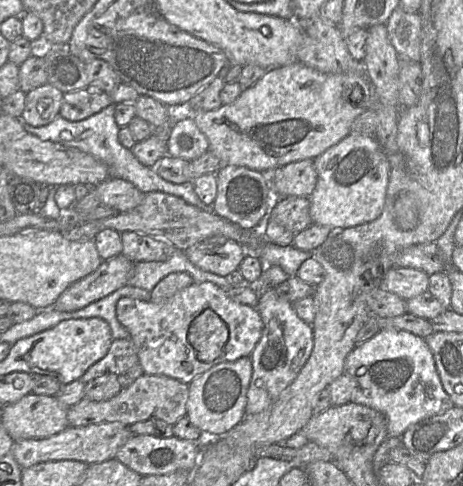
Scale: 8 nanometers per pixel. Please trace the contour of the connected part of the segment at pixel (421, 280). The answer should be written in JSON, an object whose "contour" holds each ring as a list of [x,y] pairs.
{"contour":[[[395,266],[385,274],[382,288],[407,301],[428,291],[429,275],[419,269]]]}

